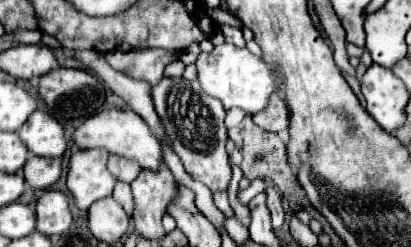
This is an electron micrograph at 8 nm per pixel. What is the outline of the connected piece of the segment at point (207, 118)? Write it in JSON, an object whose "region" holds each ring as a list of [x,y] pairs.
{"region":[[[163,77],[159,81],[159,87],[153,87],[153,91],[159,91],[159,99],[153,99],[155,111],[163,121],[167,135],[173,139],[173,149],[185,165],[185,171],[193,179],[205,183],[211,191],[227,189],[231,179],[231,167],[229,155],[225,151],[225,109],[219,99],[207,95],[197,81],[187,81],[183,77]]]}

